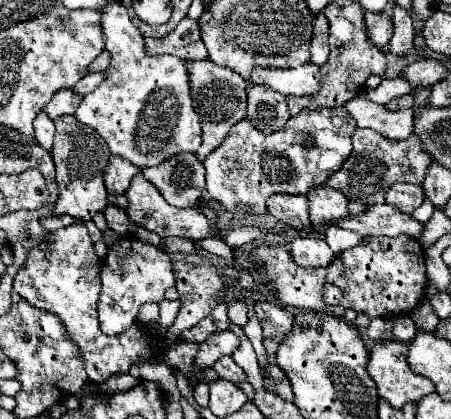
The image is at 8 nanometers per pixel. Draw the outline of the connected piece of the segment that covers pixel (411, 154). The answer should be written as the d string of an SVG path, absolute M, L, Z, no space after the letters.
M357 128L353 132L353 152L347 162L327 180L327 186L343 192L353 202L363 202L369 206L383 204L385 192L393 182L421 184L429 164L431 156L423 150L423 142L415 134L407 140L387 140L373 130Z

